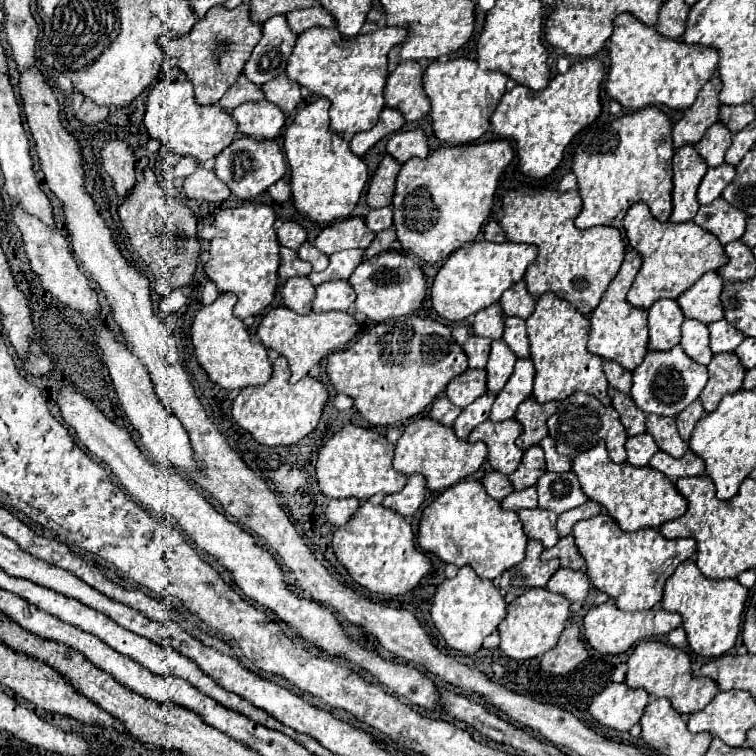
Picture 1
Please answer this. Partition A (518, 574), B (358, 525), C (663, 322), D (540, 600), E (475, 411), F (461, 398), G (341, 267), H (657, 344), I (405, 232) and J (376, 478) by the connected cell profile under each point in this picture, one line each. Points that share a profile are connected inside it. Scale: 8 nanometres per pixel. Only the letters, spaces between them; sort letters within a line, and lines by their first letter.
A
B
C H
D
E
F
G
I
J

